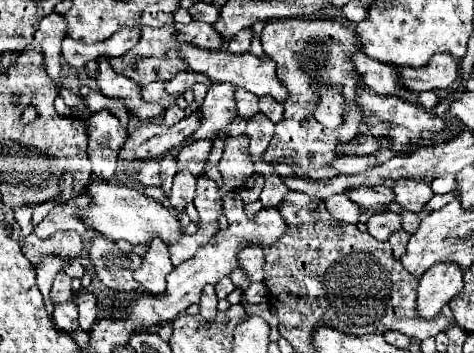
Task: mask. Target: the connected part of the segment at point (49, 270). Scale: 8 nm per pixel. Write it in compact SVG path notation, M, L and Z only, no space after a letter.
M47 256L47 260L41 260L39 268L37 268L37 286L43 294L45 308L47 308L51 318L53 316L53 304L49 292L51 292L51 286L53 286L57 272L61 272L61 266L63 266L63 262L57 256Z

